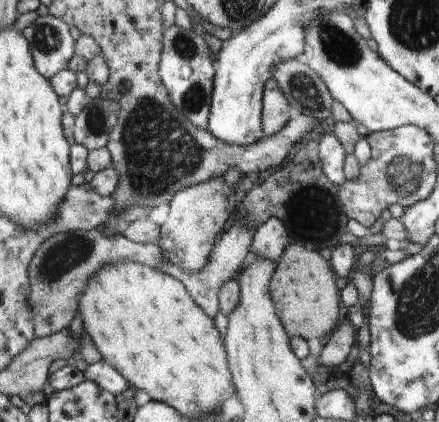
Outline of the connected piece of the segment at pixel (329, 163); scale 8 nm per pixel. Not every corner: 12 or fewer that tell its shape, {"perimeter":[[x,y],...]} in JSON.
{"perimeter":[[332,133],[322,134],[319,161],[324,175],[340,187],[346,153]]}

